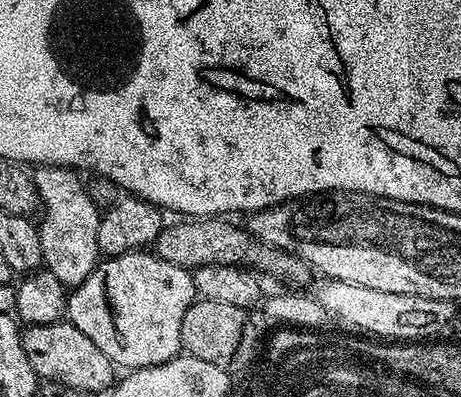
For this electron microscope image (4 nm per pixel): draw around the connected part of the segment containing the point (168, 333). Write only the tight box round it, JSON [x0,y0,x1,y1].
[66,249,197,370]

